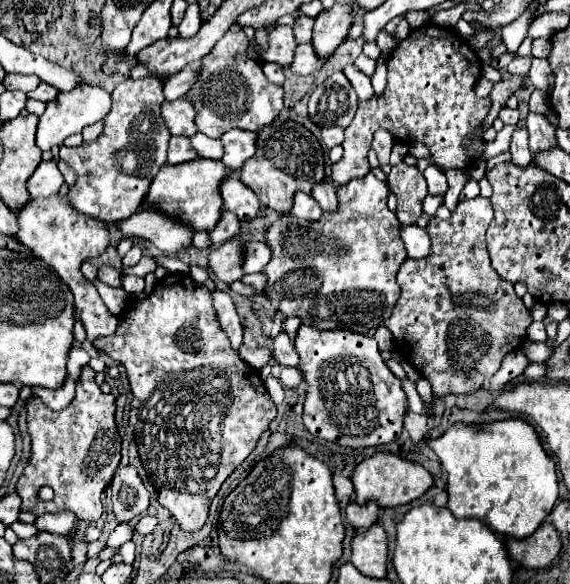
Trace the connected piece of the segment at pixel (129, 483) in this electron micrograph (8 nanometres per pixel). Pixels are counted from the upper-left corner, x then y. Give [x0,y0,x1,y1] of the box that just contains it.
[112,465,150,523]

